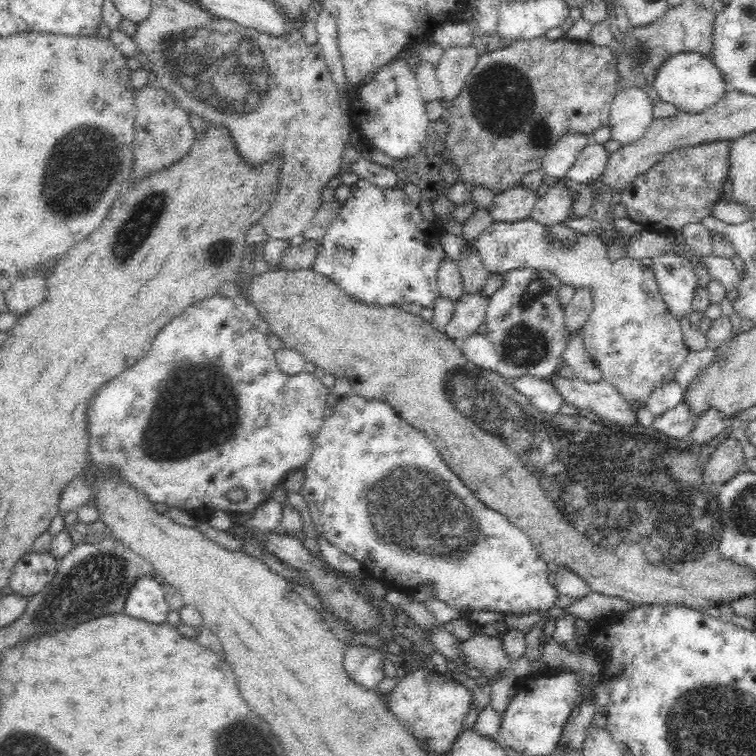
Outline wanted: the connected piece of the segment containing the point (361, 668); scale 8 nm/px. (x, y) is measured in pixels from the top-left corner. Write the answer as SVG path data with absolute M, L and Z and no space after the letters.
M368 645L348 646L344 656L344 667L348 677L371 691L378 691L378 684L386 678L384 660L386 656Z

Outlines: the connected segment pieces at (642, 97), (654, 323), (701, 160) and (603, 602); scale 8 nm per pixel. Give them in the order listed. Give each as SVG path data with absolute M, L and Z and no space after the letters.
M640 88L618 90L609 108L610 139L626 146L641 140L655 120L653 100Z
M528 218L516 222L496 221L492 223L492 226L488 226L486 232L476 240L475 250L481 256L485 269L493 270L498 275L522 267L538 270L548 269L562 280L562 284L574 285L576 289L580 287L592 289L593 309L582 328L585 349L595 360L603 379L614 385L622 400L631 405L635 411L637 423L648 428L652 426L655 420L653 414L647 409L650 394L656 388L675 380L676 371L684 362L689 351L683 343L679 320L670 316L666 310L651 267L643 266L639 260L628 256L620 258L616 262L610 262L606 258L605 246L606 243L600 237L581 233L578 242L572 248L563 248L559 244L549 244L545 238L545 226Z
M733 140L694 143L676 147L662 156L646 173L637 175L622 192L614 192L612 202L623 202L627 216L648 231L679 235L686 224L702 223L721 200L730 174Z
M591 592L583 600L572 602L566 610L576 618L589 624L599 621L601 617L609 616L616 611L632 610L632 608L634 608L632 604L628 604L624 600Z

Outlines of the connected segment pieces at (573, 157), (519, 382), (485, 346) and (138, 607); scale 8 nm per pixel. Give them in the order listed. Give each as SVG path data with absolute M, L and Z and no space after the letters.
M564 134L544 156L541 171L548 177L562 178L572 164L578 160L582 150L592 142L586 134Z
M533 376L516 378L513 383L518 392L530 399L533 406L546 414L558 414L564 402L556 389L545 379Z
M471 334L459 341L462 354L468 362L471 362L479 370L495 371L499 361L492 341L486 335Z
M141 574L131 582L122 612L132 618L160 624L167 622L169 609L161 584L154 576Z

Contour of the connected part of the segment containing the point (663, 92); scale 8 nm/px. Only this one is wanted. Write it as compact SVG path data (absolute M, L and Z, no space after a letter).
M698 53L673 55L656 73L653 88L662 102L672 104L676 110L686 114L702 114L727 92L724 79L712 60Z

